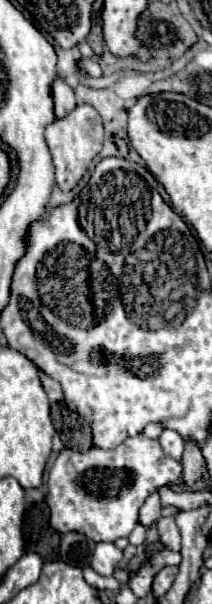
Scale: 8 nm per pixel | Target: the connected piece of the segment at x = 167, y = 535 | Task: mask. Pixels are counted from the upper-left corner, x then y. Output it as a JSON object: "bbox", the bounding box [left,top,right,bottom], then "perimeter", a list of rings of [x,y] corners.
{"bbox":[158,517,180,551],"perimeter":[[[162,517],[158,523],[158,533],[160,533],[160,541],[168,547],[168,549],[174,549],[174,551],[180,551],[180,533],[178,533],[178,527],[174,523],[172,517]]]}

